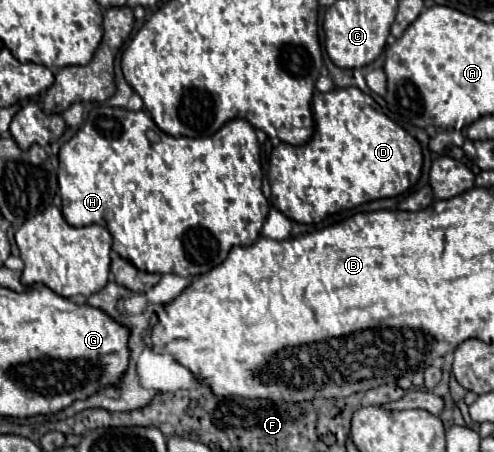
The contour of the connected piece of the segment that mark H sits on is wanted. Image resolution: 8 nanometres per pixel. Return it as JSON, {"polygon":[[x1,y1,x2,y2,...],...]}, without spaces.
{"polygon":[[96,106,90,110,88,120,82,124,82,128,74,134,70,142,66,142,60,148,60,168,58,168,58,184,60,184,60,196,62,196,62,214,70,226,90,226,100,224,108,228,112,234,112,250,120,254,124,260,132,262,138,270,144,272,158,272,158,274,178,274,178,276,198,276,214,266,222,264,234,246,250,246,260,238,262,224,268,216,270,204,266,196,262,194,262,168,260,168,260,146,256,140,256,130,246,120,230,120,226,122,214,136,208,138,174,138,162,132,148,112,130,112,126,108,112,108,112,106]]}

